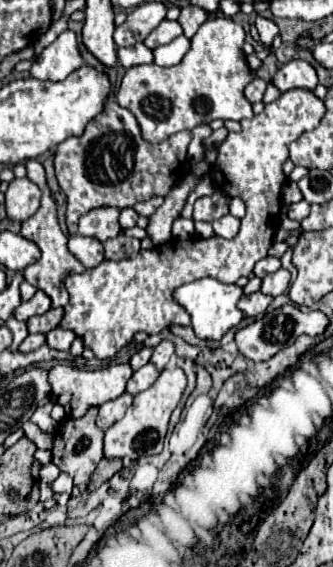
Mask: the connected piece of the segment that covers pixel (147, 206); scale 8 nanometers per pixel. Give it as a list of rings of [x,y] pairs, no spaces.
[[[152,197],[152,199],[148,199],[148,201],[140,201],[140,203],[136,203],[136,205],[134,205],[134,211],[136,211],[138,215],[146,215],[146,217],[150,217],[150,215],[156,213],[156,209],[158,209],[162,203],[164,203],[162,197]]]

